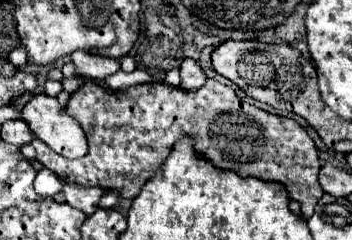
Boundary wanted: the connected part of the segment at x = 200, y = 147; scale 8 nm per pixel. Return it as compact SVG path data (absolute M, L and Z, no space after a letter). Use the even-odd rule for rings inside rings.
M206 79L196 91L174 89L160 83L106 91L102 85L86 81L70 95L68 115L72 115L86 133L86 165L82 159L78 167L70 167L70 161L54 153L44 141L30 141L36 149L36 159L64 183L100 185L104 189L118 189L122 197L136 197L142 185L164 165L174 143L182 135L192 135L196 139L196 151L212 159L212 163L218 163L216 167L232 169L244 177L284 183L288 195L302 203L302 215L306 219L312 217L314 203L324 195L318 183L318 149L308 131L294 119L272 115L240 101L230 85L216 79Z

